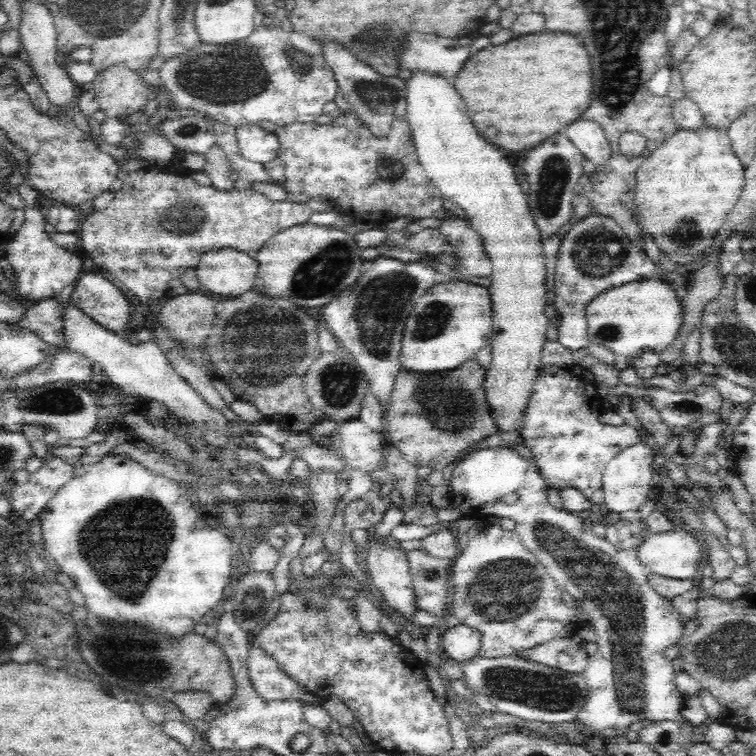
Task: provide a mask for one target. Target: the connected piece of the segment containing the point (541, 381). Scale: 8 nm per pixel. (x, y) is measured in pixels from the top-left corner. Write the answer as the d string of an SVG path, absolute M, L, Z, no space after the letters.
M546 366L533 384L518 436L532 453L535 467L548 489L575 488L591 503L604 505L602 480L605 466L639 436L634 425L600 423L598 410L594 408L597 396L593 391L593 381L582 380L567 368Z

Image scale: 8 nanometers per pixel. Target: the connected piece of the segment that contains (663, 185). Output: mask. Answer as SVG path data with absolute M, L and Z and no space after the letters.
M704 124L694 130L680 129L670 138L664 139L662 146L652 152L636 171L635 204L637 220L653 237L661 253L674 259L676 264L689 264L713 241L714 234L728 218L734 204L739 202L744 191L746 166L734 156L729 133L720 126Z

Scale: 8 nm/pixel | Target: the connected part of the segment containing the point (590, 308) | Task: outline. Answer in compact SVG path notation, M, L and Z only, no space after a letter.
M641 279L640 281L628 282L618 288L606 290L598 294L585 308L587 316L590 343L602 344L608 347L615 355L639 357L645 352L662 353L675 341L679 340L684 324L684 307L682 298L664 280Z

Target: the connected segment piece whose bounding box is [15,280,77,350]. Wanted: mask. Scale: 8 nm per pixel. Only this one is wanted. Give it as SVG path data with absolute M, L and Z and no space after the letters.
M77 280L70 281L68 286L65 286L60 294L55 295L53 298L37 301L29 309L25 310L25 313L15 322L16 326L34 332L37 336L40 336L48 345L59 345L61 350L62 345L62 317L60 307L66 302L71 300L71 294L76 288Z

